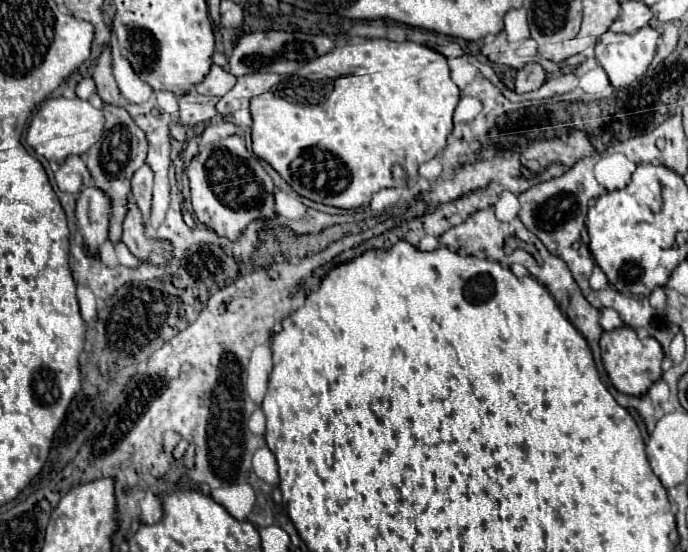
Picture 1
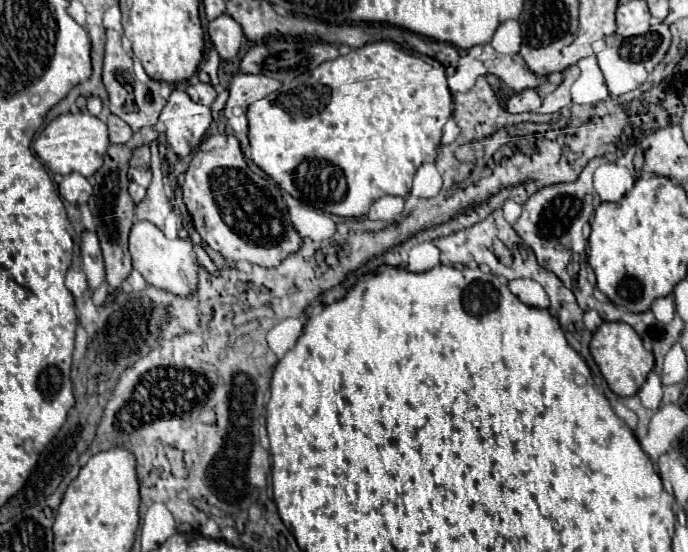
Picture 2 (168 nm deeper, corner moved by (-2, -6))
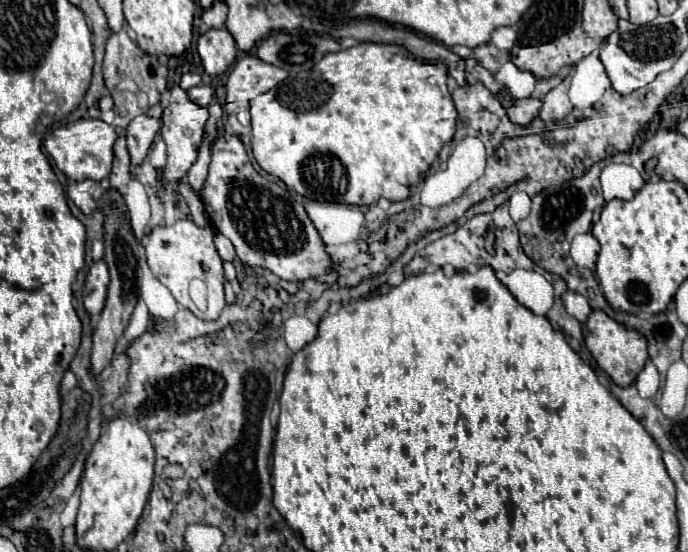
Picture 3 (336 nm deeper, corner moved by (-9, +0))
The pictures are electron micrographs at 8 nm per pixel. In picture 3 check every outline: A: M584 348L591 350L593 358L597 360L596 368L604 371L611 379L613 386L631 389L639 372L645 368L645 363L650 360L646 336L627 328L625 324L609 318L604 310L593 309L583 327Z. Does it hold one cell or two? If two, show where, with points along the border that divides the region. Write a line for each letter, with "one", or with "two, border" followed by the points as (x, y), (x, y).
A: one

